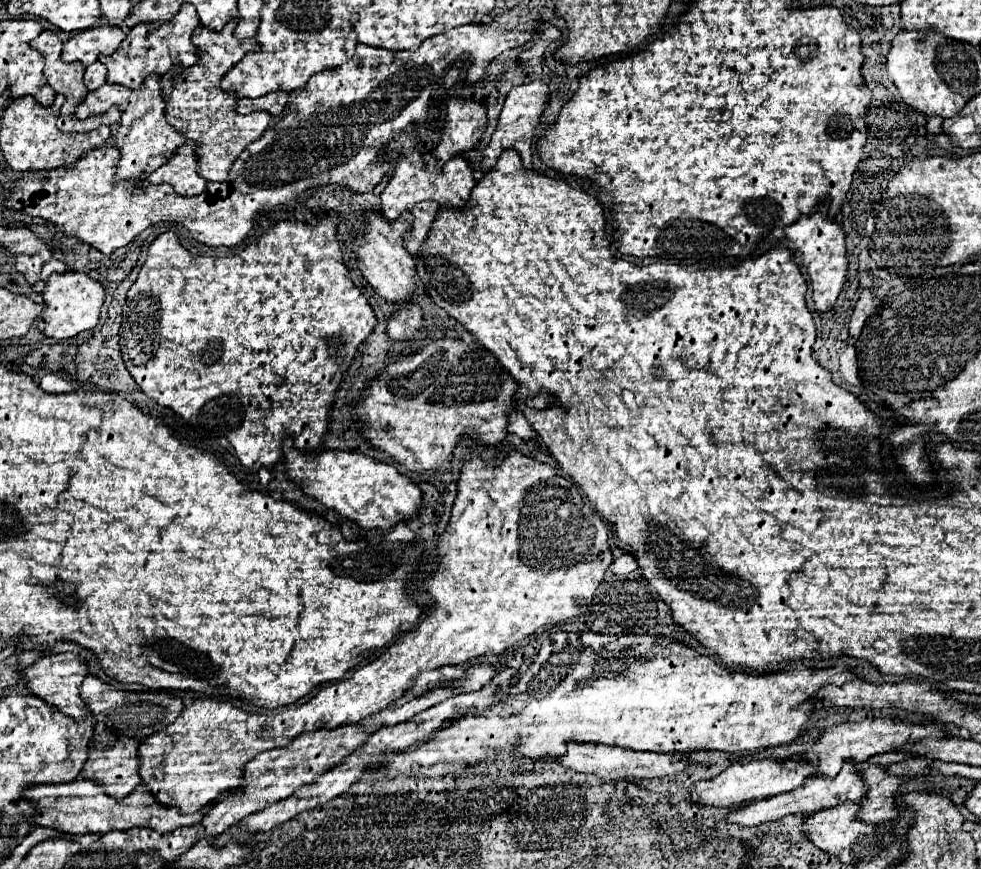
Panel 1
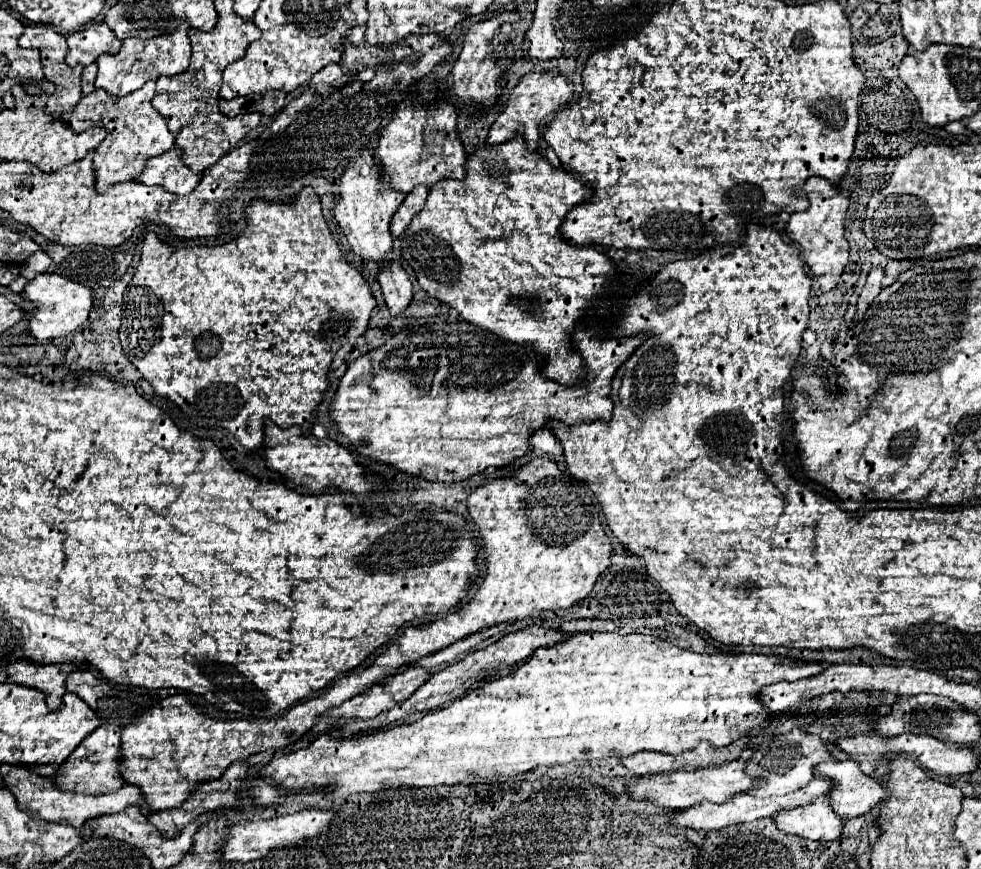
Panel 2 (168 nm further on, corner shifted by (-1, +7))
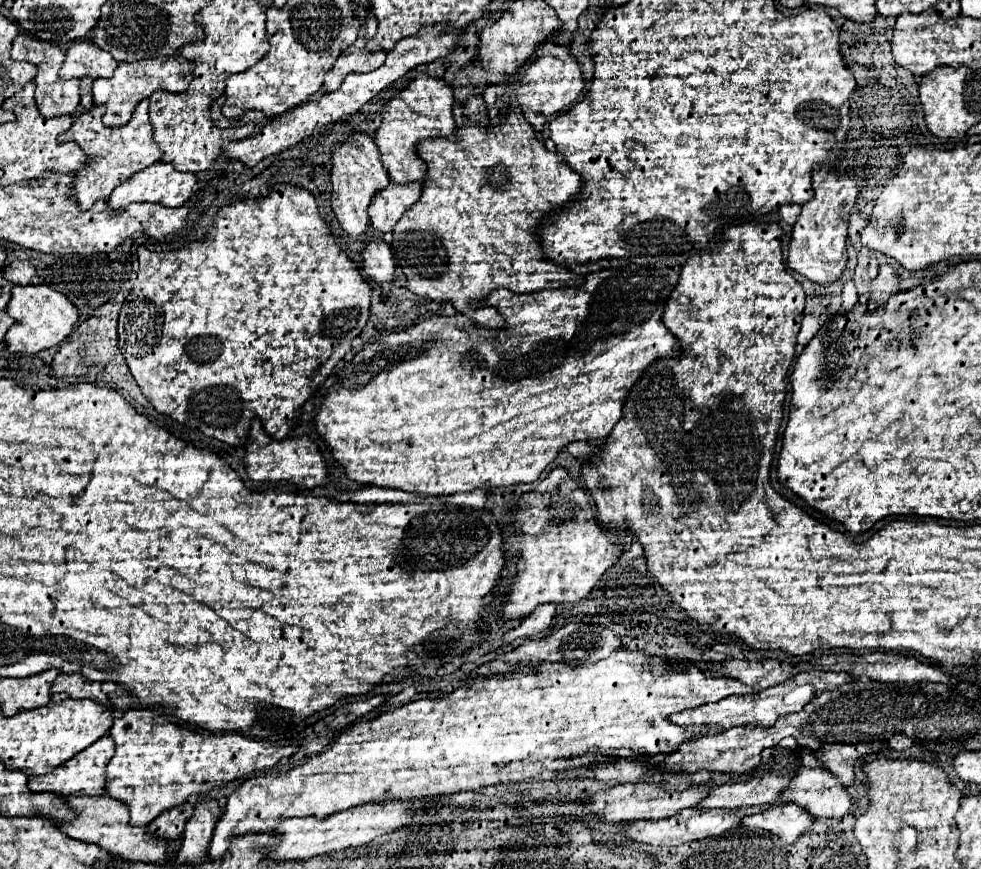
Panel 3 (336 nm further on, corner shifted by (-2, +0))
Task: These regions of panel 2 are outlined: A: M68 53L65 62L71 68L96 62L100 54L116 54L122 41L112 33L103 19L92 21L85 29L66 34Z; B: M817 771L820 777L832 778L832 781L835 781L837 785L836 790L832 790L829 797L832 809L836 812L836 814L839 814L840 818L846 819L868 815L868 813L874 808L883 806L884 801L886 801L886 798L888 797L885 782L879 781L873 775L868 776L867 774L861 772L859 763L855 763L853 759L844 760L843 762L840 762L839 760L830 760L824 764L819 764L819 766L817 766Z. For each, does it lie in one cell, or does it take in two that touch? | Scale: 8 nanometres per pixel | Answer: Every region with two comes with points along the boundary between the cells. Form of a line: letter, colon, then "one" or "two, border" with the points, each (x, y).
A: one
B: one

